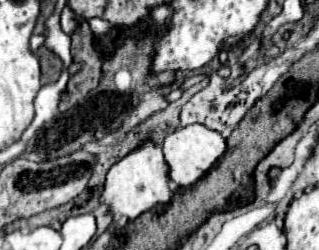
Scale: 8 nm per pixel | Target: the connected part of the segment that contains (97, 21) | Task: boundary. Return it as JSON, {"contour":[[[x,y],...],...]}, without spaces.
{"contour":[[[92,17],[92,19],[90,19],[90,29],[92,29],[92,33],[98,37],[98,35],[108,33],[108,31],[112,29],[112,25],[110,25],[108,21],[104,21],[102,17]]]}

